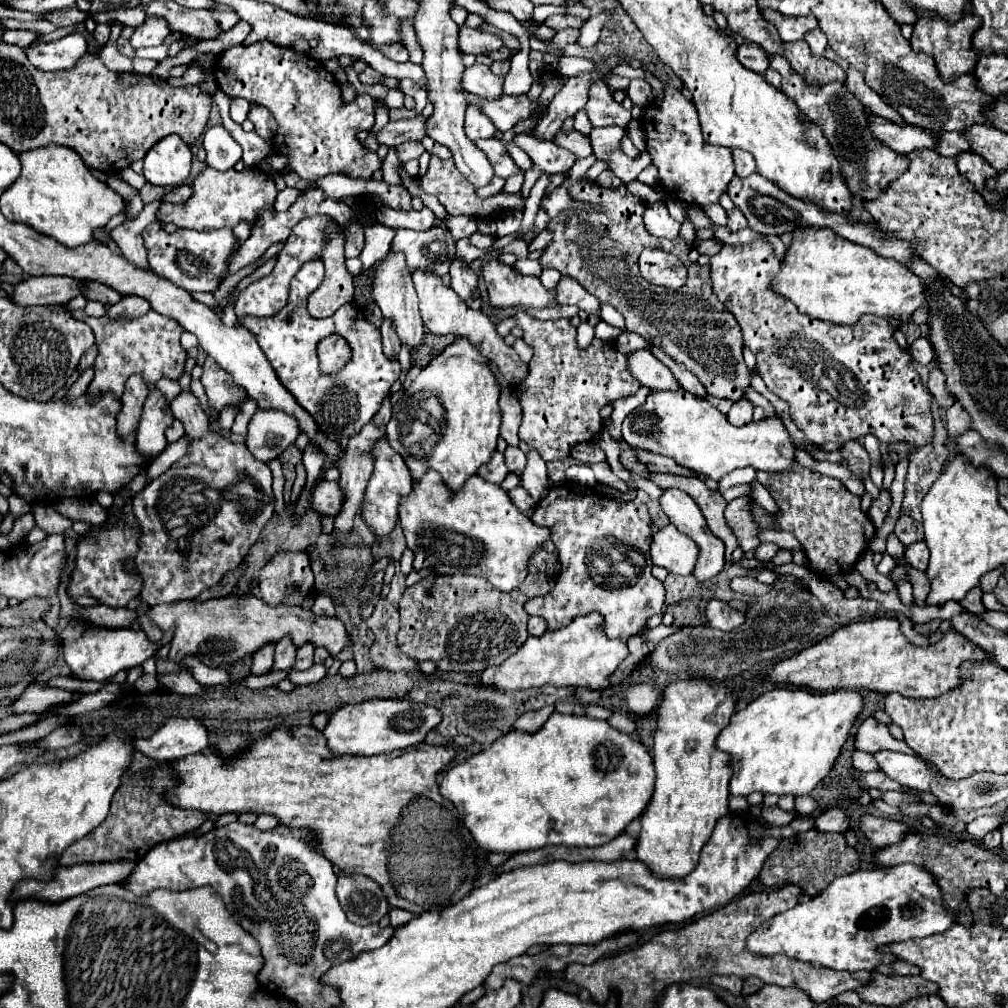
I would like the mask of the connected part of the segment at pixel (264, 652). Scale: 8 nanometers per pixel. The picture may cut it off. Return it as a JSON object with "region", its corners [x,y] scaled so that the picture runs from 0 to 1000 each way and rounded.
{"region":[[[259,642],[255,650],[251,650],[251,660],[249,660],[249,670],[263,670],[269,660],[271,660],[271,646],[273,642]]]}

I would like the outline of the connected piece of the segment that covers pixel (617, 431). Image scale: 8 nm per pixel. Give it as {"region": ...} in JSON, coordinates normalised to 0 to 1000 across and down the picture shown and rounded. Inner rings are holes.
{"region":[[[636,384],[630,392],[626,394],[620,394],[620,396],[614,396],[612,400],[608,400],[608,412],[606,412],[606,422],[604,422],[604,430],[610,438],[616,438],[616,420],[618,416],[628,408],[632,406],[634,402],[640,400],[640,394],[646,390],[646,386],[642,384]]]}

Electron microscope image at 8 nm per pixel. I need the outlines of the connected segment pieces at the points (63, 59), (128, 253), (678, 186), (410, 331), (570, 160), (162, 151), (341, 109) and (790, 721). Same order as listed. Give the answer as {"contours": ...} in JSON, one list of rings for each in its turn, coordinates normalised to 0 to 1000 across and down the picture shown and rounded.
{"contours":[[[[80,33],[66,35],[59,41],[37,41],[25,47],[29,61],[43,70],[68,68],[84,53],[84,37]]],[[[152,199],[148,203],[142,203],[140,211],[132,217],[126,217],[122,219],[120,223],[116,223],[108,235],[118,243],[120,251],[130,259],[130,261],[136,261],[136,265],[148,265],[146,261],[146,249],[142,245],[142,237],[140,237],[140,229],[156,219],[154,211],[156,211],[156,205],[160,203],[160,199]]],[[[658,86],[658,98],[654,104],[642,104],[636,116],[642,134],[642,152],[648,156],[648,164],[654,168],[654,176],[662,189],[684,203],[711,201],[721,189],[727,170],[725,148],[703,144],[693,126],[689,104],[670,86]]],[[[386,249],[384,255],[378,257],[378,263],[372,265],[370,301],[378,307],[380,314],[390,316],[394,332],[398,334],[400,340],[406,342],[406,346],[412,346],[418,340],[422,324],[418,320],[418,313],[416,313],[416,305],[414,305],[414,291],[412,291],[412,285],[410,285],[410,279],[408,279],[408,269],[404,267],[400,251]]],[[[522,133],[512,134],[508,140],[519,148],[529,161],[529,166],[520,173],[520,183],[517,188],[520,199],[523,198],[527,187],[539,172],[549,174],[549,172],[564,170],[566,164],[572,160],[568,152],[564,152],[559,146],[549,144],[547,140],[535,140]]],[[[168,134],[154,142],[144,154],[142,176],[150,184],[160,186],[176,186],[180,184],[189,168],[189,150],[176,138],[176,134]]],[[[255,41],[247,47],[235,45],[215,55],[211,76],[227,98],[241,96],[269,110],[277,124],[271,136],[271,150],[283,154],[287,168],[299,178],[314,180],[326,172],[340,170],[348,178],[368,178],[368,172],[378,168],[374,152],[360,150],[352,136],[360,126],[370,126],[368,94],[356,94],[350,102],[338,104],[332,76],[309,55],[295,53],[291,47],[277,47],[269,41]]],[[[765,684],[761,688],[757,688],[755,691],[751,691],[749,695],[745,695],[737,705],[731,705],[723,717],[723,721],[719,725],[715,725],[713,733],[711,733],[711,741],[715,745],[721,745],[727,749],[727,771],[725,771],[725,779],[723,779],[723,785],[725,789],[743,789],[747,785],[755,785],[755,787],[769,787],[769,789],[781,789],[781,787],[787,787],[787,789],[801,789],[807,785],[807,781],[824,765],[826,757],[830,755],[832,747],[834,747],[834,741],[838,739],[842,727],[844,727],[844,721],[850,713],[850,709],[856,705],[856,689],[850,688],[850,686],[826,686],[826,688],[805,688],[805,686],[799,686],[799,684]]]]}

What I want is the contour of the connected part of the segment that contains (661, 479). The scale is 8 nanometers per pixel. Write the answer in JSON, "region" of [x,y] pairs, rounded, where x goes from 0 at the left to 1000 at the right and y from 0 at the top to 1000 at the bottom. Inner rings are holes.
{"region":[[[646,469],[646,477],[650,477],[656,485],[674,485],[680,487],[697,507],[701,521],[707,531],[711,531],[719,539],[719,555],[725,555],[725,549],[733,543],[733,537],[727,529],[727,525],[719,517],[719,503],[721,497],[713,487],[705,487],[697,475],[693,473],[674,473],[674,471],[656,471]]]}

